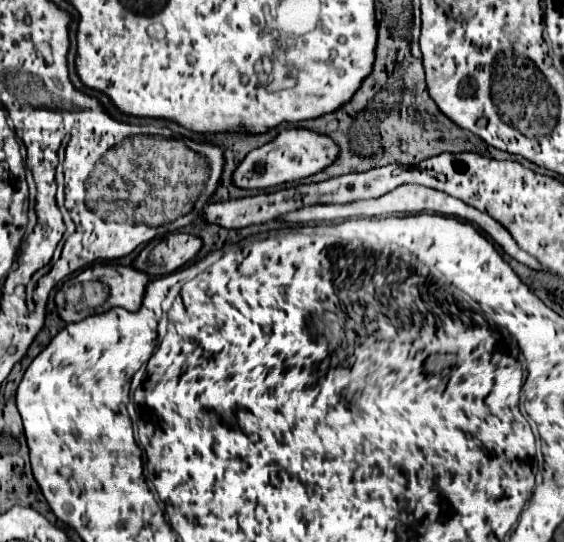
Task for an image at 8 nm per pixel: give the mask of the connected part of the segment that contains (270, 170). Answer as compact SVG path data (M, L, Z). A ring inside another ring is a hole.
M284 130L276 136L276 140L252 150L242 164L238 164L238 168L234 170L232 176L232 184L236 188L254 188L254 190L262 190L262 188L270 188L270 186L278 186L284 182L292 182L292 180L302 180L318 170L324 170L326 166L330 166L338 156L338 146L334 144L334 140L330 136L324 134L316 134L310 130Z

